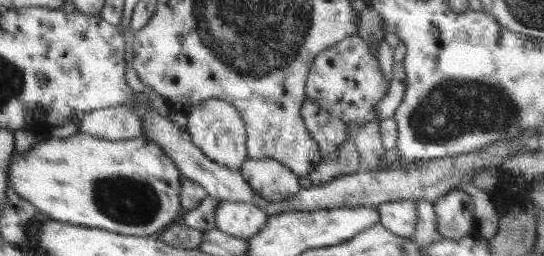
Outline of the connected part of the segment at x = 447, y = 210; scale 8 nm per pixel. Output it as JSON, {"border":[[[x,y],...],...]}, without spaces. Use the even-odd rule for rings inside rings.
{"border":[[[462,189],[452,190],[433,203],[441,238],[460,240],[475,229],[473,199]]]}

